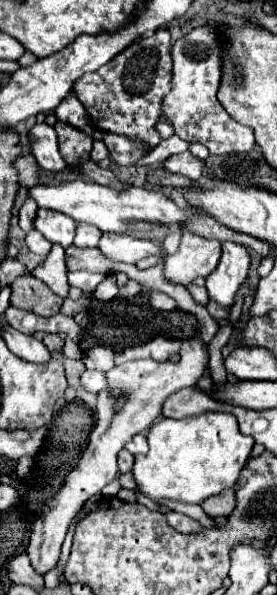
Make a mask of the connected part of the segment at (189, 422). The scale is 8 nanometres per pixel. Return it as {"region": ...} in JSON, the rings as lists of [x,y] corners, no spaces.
{"region":[[[206,411],[182,419],[162,419],[152,425],[148,443],[148,455],[136,455],[132,469],[138,489],[150,499],[168,497],[184,503],[200,503],[204,497],[234,487],[254,447],[254,439],[240,433],[236,417],[222,411]]]}

